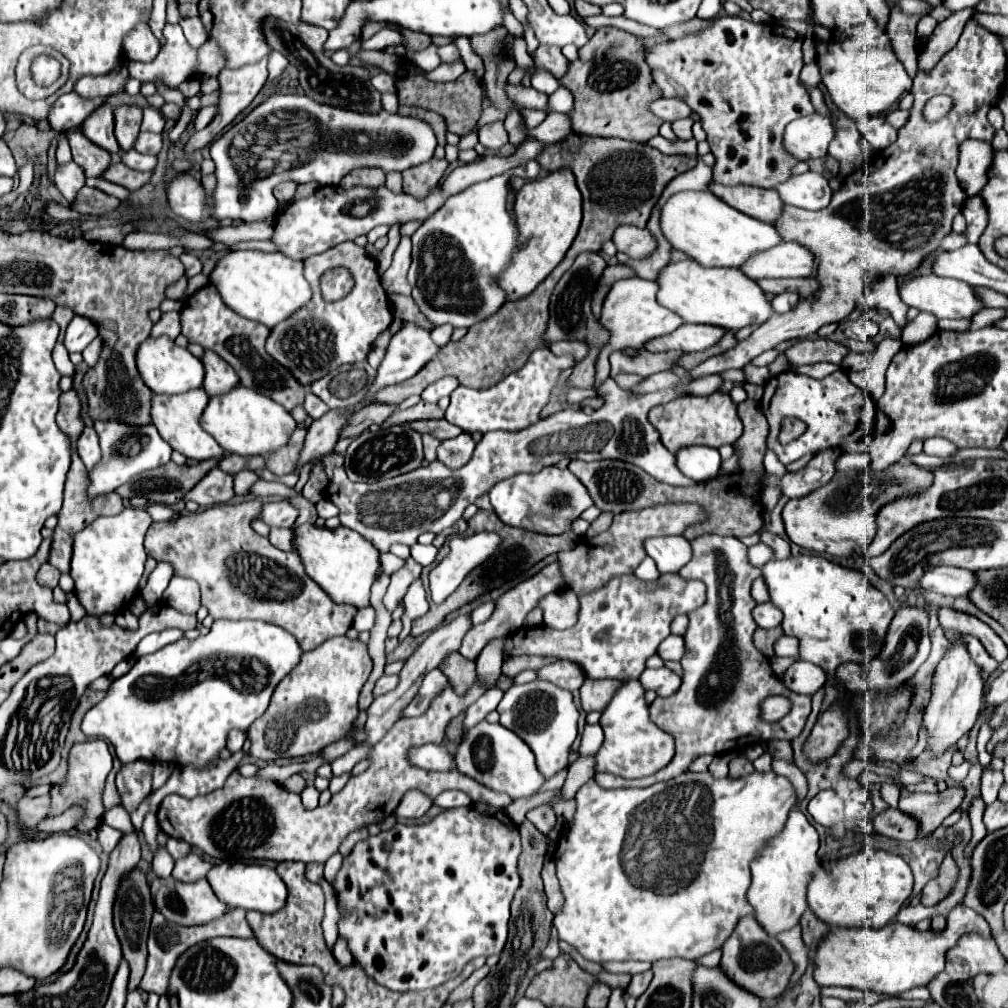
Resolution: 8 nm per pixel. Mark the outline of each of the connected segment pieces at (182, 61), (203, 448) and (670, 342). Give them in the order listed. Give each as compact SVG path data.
M166 25L164 37L166 45L160 49L158 57L152 63L128 63L128 73L132 79L144 83L164 79L164 83L170 87L178 87L182 81L188 81L196 75L198 49L186 41L180 25Z
M194 389L182 395L154 395L152 397L152 421L154 427L158 429L160 437L178 453L182 453L188 459L196 459L196 461L206 461L212 457L222 457L224 449L220 449L220 445L214 441L214 437L210 437L202 425L200 425L200 417L208 405L208 395L204 393L204 389Z
M682 325L678 327L674 333L664 335L664 337L656 337L652 341L648 341L648 345L644 345L648 351L684 351L684 353L692 353L692 351L704 351L712 345L716 345L722 337L724 337L724 329L714 327L714 325Z

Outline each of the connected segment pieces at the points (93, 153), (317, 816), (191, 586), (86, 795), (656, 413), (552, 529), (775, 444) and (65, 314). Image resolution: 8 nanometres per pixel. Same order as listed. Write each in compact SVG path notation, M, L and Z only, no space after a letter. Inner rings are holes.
M74 131L70 135L70 147L72 147L72 159L84 169L86 177L96 177L100 179L102 173L110 167L110 153L96 147L94 143L90 143L82 131Z
M476 679L464 695L458 695L452 685L446 685L432 699L424 715L396 721L396 725L392 725L392 729L372 745L368 753L370 767L364 773L350 777L346 787L340 793L332 795L330 803L324 807L308 811L304 809L300 797L296 793L288 793L282 785L260 781L256 777L242 777L238 771L232 771L222 789L216 789L204 797L194 797L188 801L180 795L168 795L158 809L158 825L166 835L184 839L210 857L218 857L224 851L224 861L272 859L326 863L334 853L338 853L340 843L352 831L378 825L386 817L390 817L410 789L418 789L432 799L444 791L458 789L464 791L472 801L486 801L496 809L506 809L512 803L506 793L486 789L484 785L456 771L424 771L406 761L408 747L422 743L440 743L444 739L446 725L468 705L472 705L484 691L486 687L480 683L480 679Z
M176 575L176 577L172 577L162 599L170 607L180 609L182 613L196 613L198 605L200 605L200 587L196 585L196 581Z
M94 739L94 741L74 745L70 755L68 755L68 779L66 779L66 783L64 785L52 785L52 791L50 791L52 815L66 811L70 805L82 805L86 809L86 817L84 817L84 821L78 823L76 829L80 833L90 833L94 827L98 827L102 821L102 813L104 813L100 793L104 789L104 781L106 781L110 771L112 771L112 755L108 751L106 741Z
M712 393L706 397L682 395L666 405L652 407L648 419L658 429L660 439L666 449L670 449L670 453L678 453L678 449L690 445L706 445L718 449L720 445L732 445L742 435L742 421L738 417L736 405L726 393Z
M544 467L536 475L520 473L504 479L490 489L488 497L502 523L544 535L560 535L564 531L570 531L572 521L578 519L584 509L594 505L580 479L576 479L568 469L558 467Z
M842 369L834 371L832 375L828 375L824 379L812 379L806 375L792 373L792 371L770 377L768 383L764 385L764 397L760 401L760 409L766 415L769 425L767 449L772 449L778 459L784 465L788 465L808 453L814 455L824 449L840 447L842 441L848 435L852 435L856 431L856 427L860 425L860 409L864 405L864 399L866 399L866 393L860 387L856 387L848 379L846 371L842 371ZM788 417L796 417L800 421L810 421L810 423L798 439L782 445L778 436L782 429L782 421Z
M56 307L56 311L54 311L54 315L52 315L52 319L60 325L60 335L58 335L58 341L62 341L64 339L64 331L66 331L66 327L68 327L68 323L72 321L72 317L74 317L74 313L70 311L70 309L66 309L66 307Z

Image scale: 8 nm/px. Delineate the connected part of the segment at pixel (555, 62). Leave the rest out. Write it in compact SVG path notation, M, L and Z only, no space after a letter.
M544 45L538 47L534 61L536 61L536 65L544 65L554 77L564 77L564 73L568 73L568 65L570 65L570 61L562 55L562 51L558 47L544 47Z

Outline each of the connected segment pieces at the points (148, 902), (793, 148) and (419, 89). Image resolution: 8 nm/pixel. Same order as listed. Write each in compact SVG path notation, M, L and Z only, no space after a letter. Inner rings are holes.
M134 869L128 877L122 879L120 883L120 891L118 891L118 899L114 905L114 925L116 925L116 933L118 939L122 943L122 951L124 951L124 959L130 965L130 983L128 989L138 989L144 969L146 969L146 941L148 941L148 931L150 931L150 921L152 921L152 913L154 913L154 901L150 895L150 887L146 883L146 877L142 871Z
M812 113L808 117L800 117L786 127L784 147L788 153L798 157L800 161L826 157L828 145L834 139L834 123L830 115Z
M406 61L406 65L412 65L412 71L406 73L404 77L400 77L398 83L396 83L398 99L402 103L418 105L418 107L436 111L438 115L444 117L444 121L448 125L448 131L456 133L460 137L464 137L464 135L468 135L470 131L476 129L476 125L480 121L480 115L482 115L482 95L484 95L484 91L482 91L482 85L480 85L478 77L474 75L474 71L466 71L456 81L450 81L450 83L436 83L436 81L426 79L424 71L418 65L414 65L412 61Z

